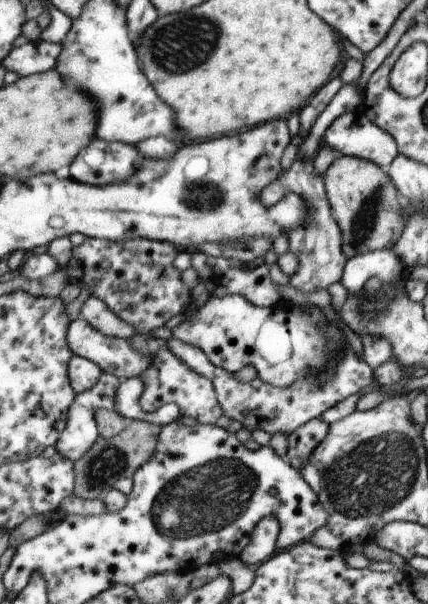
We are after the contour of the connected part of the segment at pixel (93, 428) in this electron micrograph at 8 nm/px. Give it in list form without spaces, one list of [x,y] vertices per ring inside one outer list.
[[[101,373],[96,380],[96,384],[90,390],[75,394],[74,401],[66,414],[66,424],[64,430],[59,435],[59,440],[55,443],[54,449],[56,453],[61,454],[64,458],[77,460],[92,447],[92,444],[99,438],[98,427],[95,423],[95,410],[98,408],[112,409],[114,406],[114,394],[119,385],[119,380],[112,374]]]

